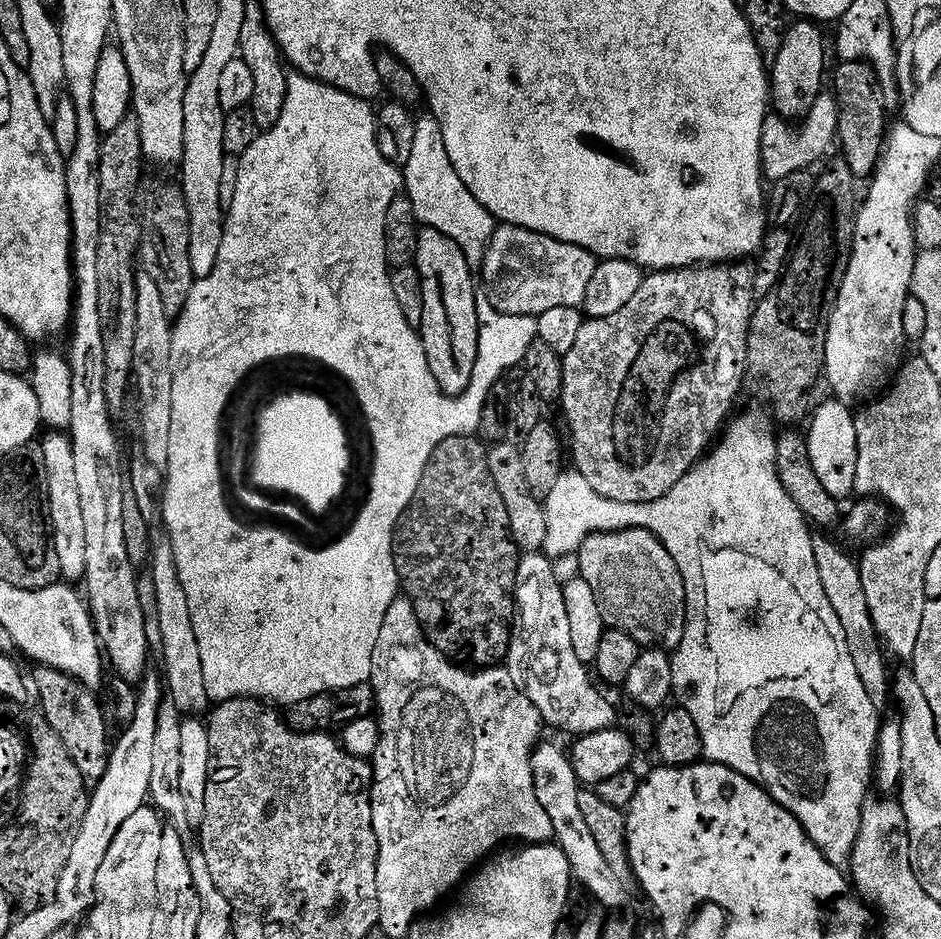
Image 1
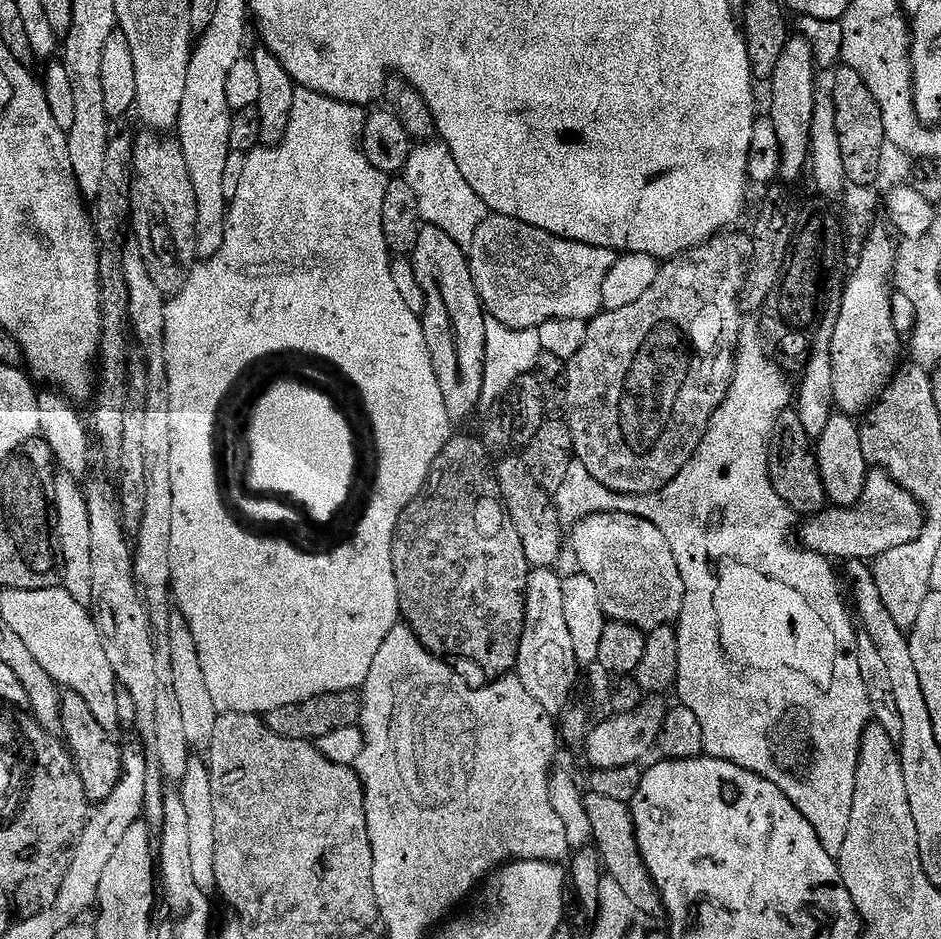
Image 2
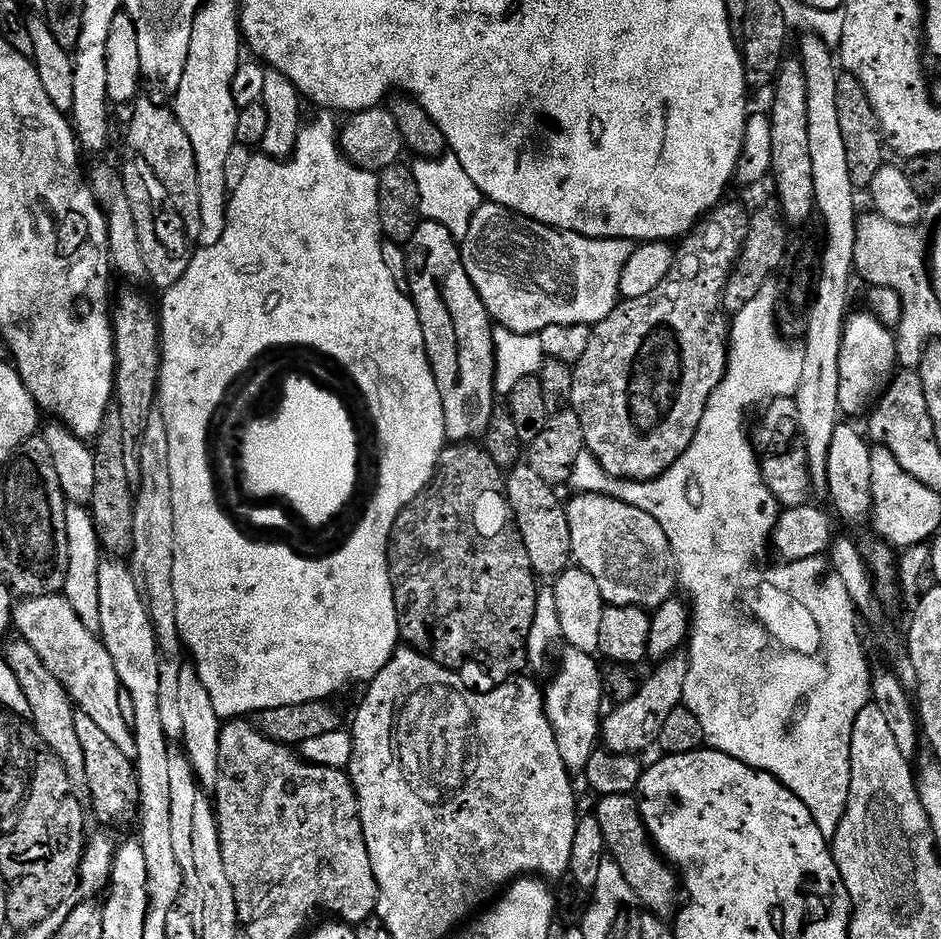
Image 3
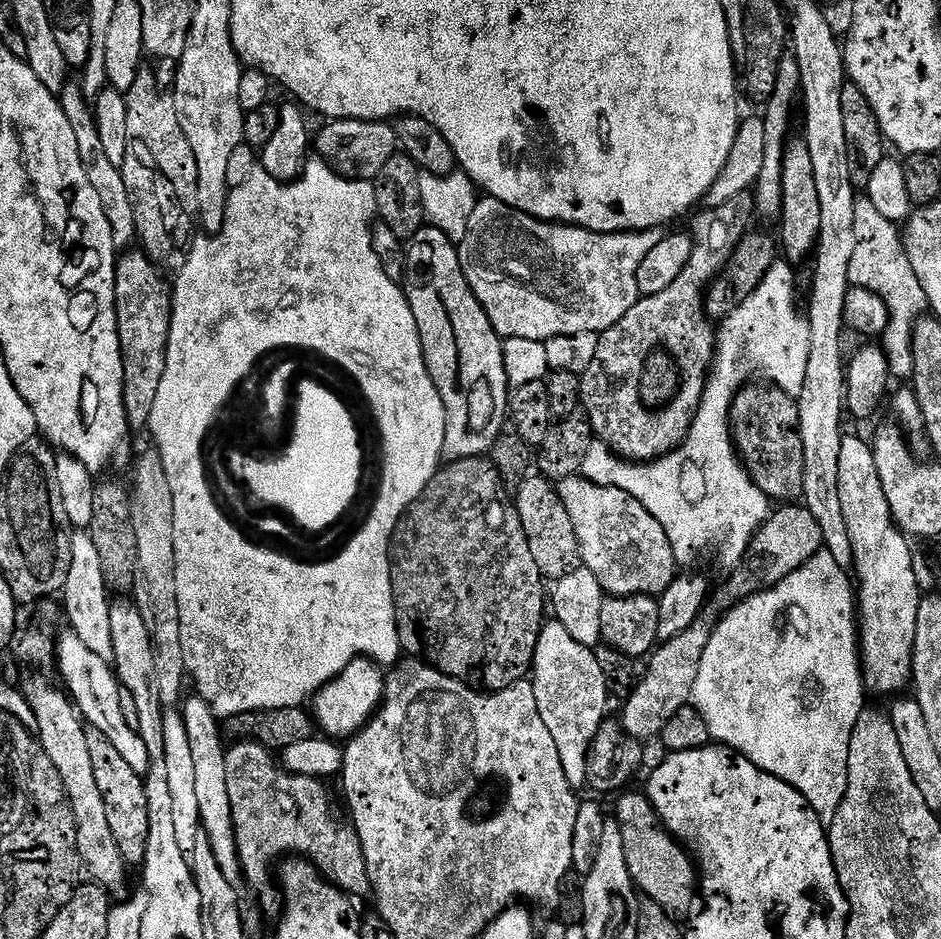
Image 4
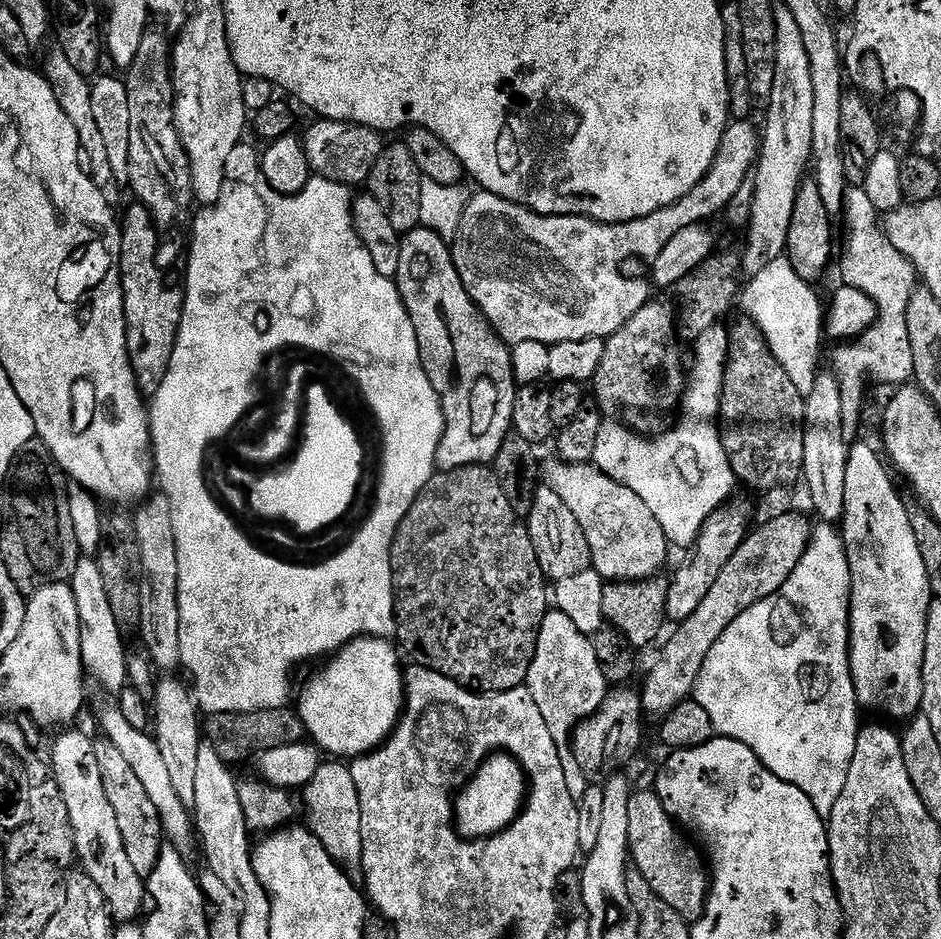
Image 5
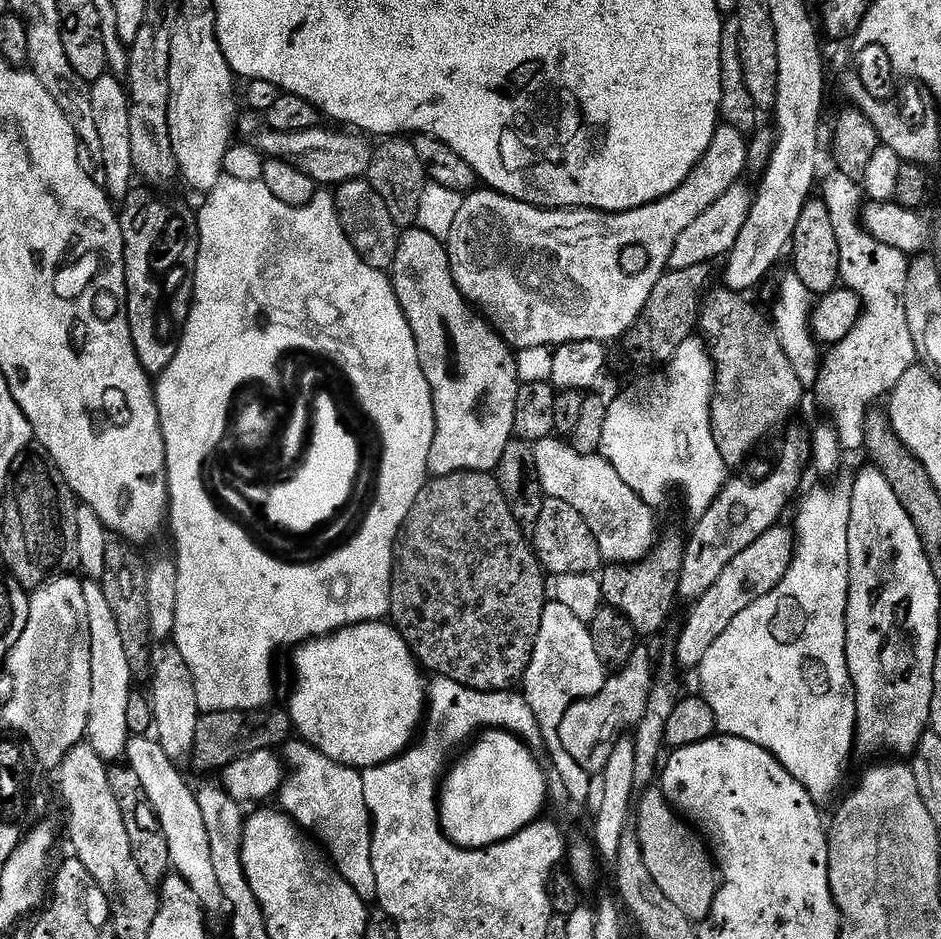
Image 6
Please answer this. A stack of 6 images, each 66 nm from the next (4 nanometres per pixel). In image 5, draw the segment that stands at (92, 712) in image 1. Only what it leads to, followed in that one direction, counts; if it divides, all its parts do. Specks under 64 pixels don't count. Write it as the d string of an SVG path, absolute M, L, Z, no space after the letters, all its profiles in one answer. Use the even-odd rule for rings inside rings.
M106 738L95 741L99 763L99 773L106 795L110 798L111 807L118 818L119 833L122 834L123 845L126 846L127 857L138 870L138 874L147 878L158 866L160 850L166 843L164 826L154 802L150 802L150 794L142 787L142 781L134 774L134 769L128 765L125 756Z

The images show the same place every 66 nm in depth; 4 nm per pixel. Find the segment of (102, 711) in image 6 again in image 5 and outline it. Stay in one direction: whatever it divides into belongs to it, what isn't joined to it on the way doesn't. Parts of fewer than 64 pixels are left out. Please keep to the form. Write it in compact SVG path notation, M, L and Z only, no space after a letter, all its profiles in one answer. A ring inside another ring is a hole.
M92 558L80 559L78 566L74 566L70 583L74 590L74 602L78 602L84 667L91 675L92 672L96 675L98 683L105 684L113 694L119 694L128 684L129 653L124 652L125 633L114 618L114 610L110 610L110 598L106 598L106 585L102 583L99 563Z

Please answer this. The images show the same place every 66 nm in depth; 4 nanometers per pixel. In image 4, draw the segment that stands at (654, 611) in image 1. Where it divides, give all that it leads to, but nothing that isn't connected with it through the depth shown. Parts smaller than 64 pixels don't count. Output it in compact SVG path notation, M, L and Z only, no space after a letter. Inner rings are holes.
M577 474L559 481L558 491L574 522L583 567L598 578L608 596L654 596L666 591L678 575L678 558L666 538L666 530L626 490L598 486Z

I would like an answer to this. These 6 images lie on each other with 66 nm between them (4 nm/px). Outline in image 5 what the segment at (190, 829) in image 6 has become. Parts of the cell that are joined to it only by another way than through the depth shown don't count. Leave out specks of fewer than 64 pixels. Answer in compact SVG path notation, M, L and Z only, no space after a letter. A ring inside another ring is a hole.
M116 702L101 706L100 724L104 727L103 735L110 742L114 742L114 746L118 746L119 752L125 756L128 765L134 769L135 776L142 781L142 787L146 789L146 794L150 794L150 802L154 802L154 806L158 810L167 839L177 848L187 849L188 832L190 836L190 816L182 798L178 798L178 790L174 790L174 785L170 783L170 774L166 771L162 750L158 750L155 739L147 731L139 732L130 726L122 716L119 703Z

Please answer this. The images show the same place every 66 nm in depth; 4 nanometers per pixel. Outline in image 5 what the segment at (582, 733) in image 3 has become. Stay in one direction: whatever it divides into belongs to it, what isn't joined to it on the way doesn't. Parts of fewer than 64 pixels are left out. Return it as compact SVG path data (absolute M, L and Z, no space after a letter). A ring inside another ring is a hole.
M550 610L542 622L526 687L534 702L538 702L538 710L542 710L546 726L550 726L550 734L558 746L558 758L562 758L562 770L566 770L566 786L572 797L579 801L587 792L590 781L586 774L582 774L578 758L574 758L570 734L575 732L581 720L602 706L610 685L602 674L602 666L590 637L582 634L582 630L578 630L578 626L574 626L574 622L570 622L570 618L558 610Z

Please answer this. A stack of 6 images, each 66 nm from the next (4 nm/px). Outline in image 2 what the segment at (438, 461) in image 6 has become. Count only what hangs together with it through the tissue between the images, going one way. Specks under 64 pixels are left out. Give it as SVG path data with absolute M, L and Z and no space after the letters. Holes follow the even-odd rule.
M424 226L418 234L418 246L414 246L410 263L418 274L418 282L426 298L422 323L434 374L438 378L446 410L453 421L460 422L480 404L488 359L486 346L490 339L484 325L484 304L470 274L468 253L454 242L454 238L450 238L450 234Z

